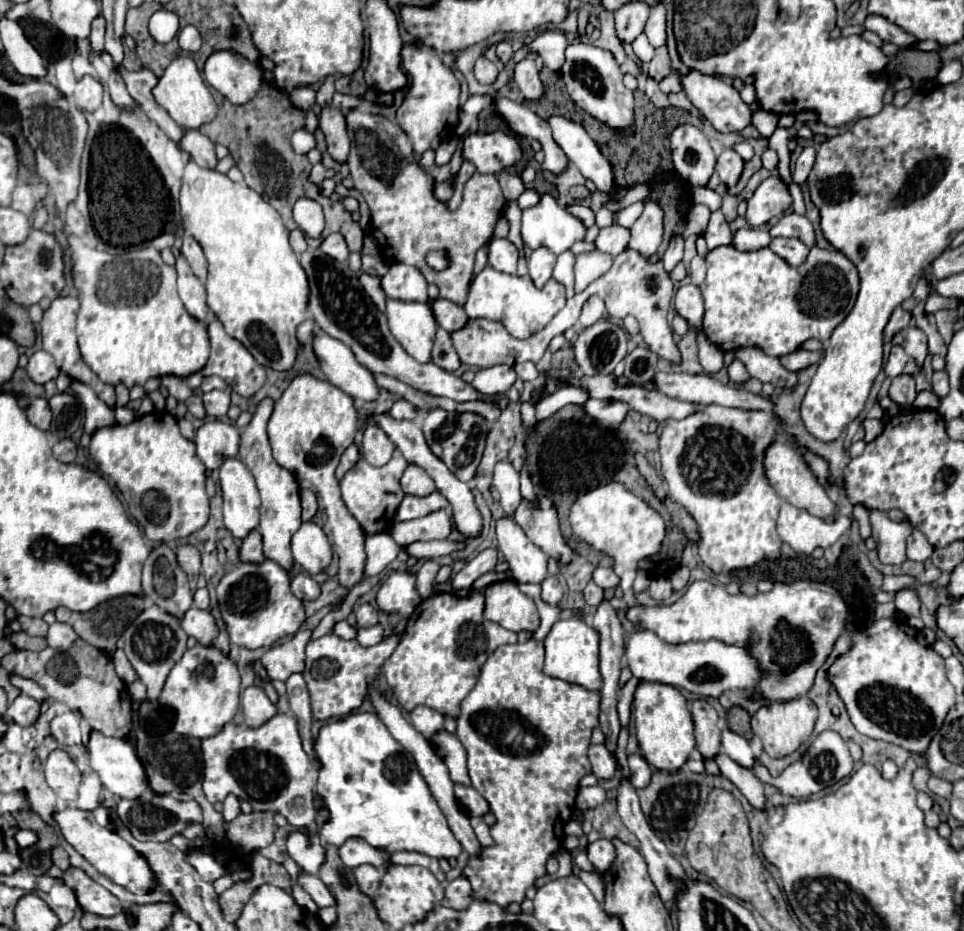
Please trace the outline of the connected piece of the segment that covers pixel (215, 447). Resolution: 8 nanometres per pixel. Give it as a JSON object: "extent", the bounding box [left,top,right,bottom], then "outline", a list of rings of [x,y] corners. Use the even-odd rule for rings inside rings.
{"extent":[196,421,240,469],"outline":[[[208,421],[196,431],[196,453],[206,469],[218,469],[226,459],[236,457],[240,433],[234,425]]]}

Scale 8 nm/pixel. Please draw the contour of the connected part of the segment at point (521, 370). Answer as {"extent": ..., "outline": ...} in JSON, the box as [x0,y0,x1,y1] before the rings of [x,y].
{"extent":[514,361,540,381],"outline":[[[526,361],[526,363],[516,363],[514,369],[516,369],[516,373],[518,373],[518,377],[520,377],[522,381],[532,381],[532,379],[536,379],[536,377],[540,375],[538,369],[536,369],[536,365],[530,363],[530,361]]]}

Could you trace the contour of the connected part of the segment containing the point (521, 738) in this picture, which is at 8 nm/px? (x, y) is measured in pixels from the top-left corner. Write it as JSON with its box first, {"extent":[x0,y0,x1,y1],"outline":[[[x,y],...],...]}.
{"extent":[456,639,600,907],"outline":[[[528,639],[526,643],[500,645],[486,659],[474,689],[460,703],[460,715],[456,717],[456,737],[468,753],[472,787],[486,797],[498,819],[492,825],[496,845],[484,847],[480,857],[470,857],[464,875],[468,875],[478,899],[488,899],[502,907],[514,901],[522,903],[526,889],[546,873],[548,857],[562,847],[564,825],[572,819],[580,779],[590,773],[586,753],[592,729],[598,727],[600,693],[548,677],[542,667],[544,645],[540,641]]]}

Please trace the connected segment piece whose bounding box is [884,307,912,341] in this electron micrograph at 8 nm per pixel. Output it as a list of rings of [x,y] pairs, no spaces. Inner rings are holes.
[[[896,307],[894,313],[892,313],[892,317],[890,317],[890,321],[888,321],[888,325],[886,325],[886,329],[884,329],[886,341],[890,341],[896,331],[908,327],[910,325],[910,319],[912,319],[912,313],[910,311],[906,311],[902,307]]]

